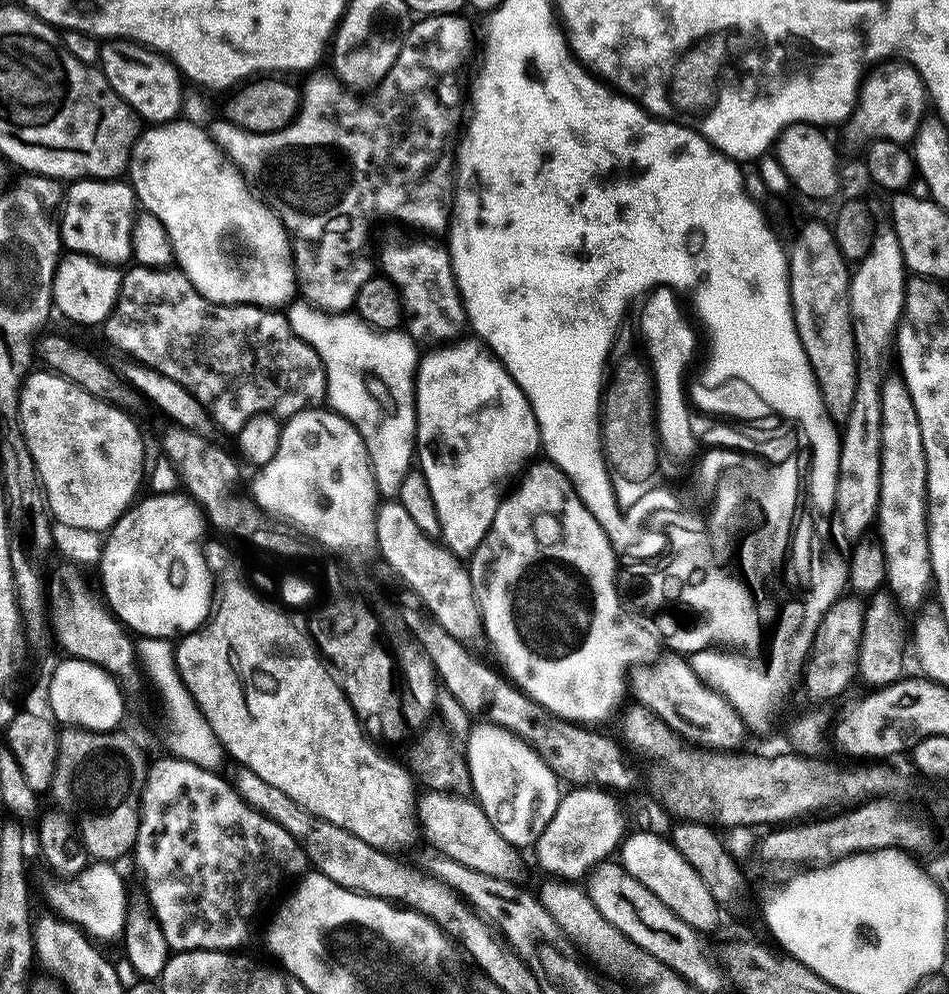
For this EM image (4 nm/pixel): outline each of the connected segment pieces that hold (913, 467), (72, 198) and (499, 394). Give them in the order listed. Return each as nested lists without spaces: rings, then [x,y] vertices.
[[[899,374],[885,375],[884,384],[880,387],[880,397],[882,398],[882,450],[880,451],[880,505],[876,508],[875,523],[880,523],[878,535],[884,546],[886,554],[886,566],[888,574],[886,577],[887,587],[892,594],[896,596],[901,605],[916,604],[924,594],[924,590],[929,589],[932,580],[932,555],[928,549],[928,507],[926,505],[926,497],[928,494],[928,479],[926,478],[926,458],[924,457],[924,447],[922,446],[922,430],[918,426],[918,414],[914,410],[914,402],[910,398],[910,390],[906,386],[903,376]]]
[[[87,178],[69,183],[60,218],[63,247],[72,254],[91,256],[105,266],[127,265],[132,260],[132,221],[137,208],[131,183]]]
[[[464,339],[433,347],[425,351],[428,353],[421,360],[419,357],[416,369],[414,452],[418,457],[419,471],[424,473],[426,482],[430,482],[434,506],[438,506],[439,539],[455,556],[468,558],[480,545],[482,538],[486,538],[506,489],[521,475],[525,465],[537,455],[535,452],[541,451],[542,445],[534,410],[524,391],[504,369],[503,362],[479,339]]]

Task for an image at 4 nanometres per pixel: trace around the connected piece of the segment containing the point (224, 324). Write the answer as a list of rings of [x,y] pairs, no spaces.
[[[132,266],[127,271],[120,282],[120,296],[104,321],[102,331],[118,351],[125,352],[122,353],[125,357],[180,383],[207,409],[221,433],[239,433],[241,426],[259,412],[272,412],[280,408],[279,415],[287,418],[325,403],[328,376],[324,373],[324,363],[303,336],[294,331],[283,311],[254,304],[216,304],[213,300],[207,300],[192,285],[187,274],[176,266]]]

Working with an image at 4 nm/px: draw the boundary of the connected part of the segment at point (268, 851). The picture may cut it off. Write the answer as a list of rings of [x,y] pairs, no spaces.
[[[167,759],[151,765],[150,787],[134,849],[136,864],[144,870],[150,886],[148,900],[153,915],[173,953],[239,949],[236,947],[248,940],[248,919],[275,894],[276,887],[287,876],[297,875],[296,863],[302,860],[298,841],[280,824],[249,805],[218,774],[195,764]]]

